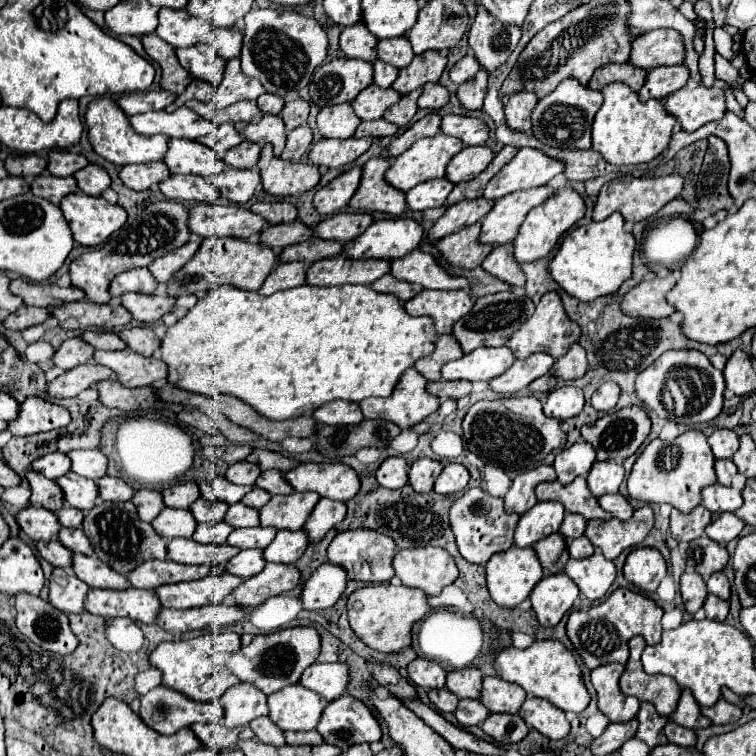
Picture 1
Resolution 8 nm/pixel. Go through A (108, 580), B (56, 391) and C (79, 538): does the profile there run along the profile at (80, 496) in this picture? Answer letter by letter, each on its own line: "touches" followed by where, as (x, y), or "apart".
A: apart
B: apart
C: apart

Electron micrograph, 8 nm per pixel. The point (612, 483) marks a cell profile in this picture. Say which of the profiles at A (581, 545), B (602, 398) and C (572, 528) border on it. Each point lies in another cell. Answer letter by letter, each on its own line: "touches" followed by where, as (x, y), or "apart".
A: apart
B: apart
C: apart

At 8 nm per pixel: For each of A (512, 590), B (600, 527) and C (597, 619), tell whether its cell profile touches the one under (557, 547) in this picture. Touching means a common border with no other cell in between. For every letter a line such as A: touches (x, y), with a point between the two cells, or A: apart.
A: touches (538, 560)
B: apart
C: apart

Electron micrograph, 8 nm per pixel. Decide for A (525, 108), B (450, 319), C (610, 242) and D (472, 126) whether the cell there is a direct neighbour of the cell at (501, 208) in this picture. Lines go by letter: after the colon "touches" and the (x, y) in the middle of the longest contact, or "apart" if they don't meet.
A: apart
B: apart
C: apart
D: apart

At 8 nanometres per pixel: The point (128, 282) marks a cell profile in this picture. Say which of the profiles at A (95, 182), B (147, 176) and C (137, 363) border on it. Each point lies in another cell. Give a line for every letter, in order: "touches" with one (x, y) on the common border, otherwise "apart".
A: apart
B: apart
C: apart

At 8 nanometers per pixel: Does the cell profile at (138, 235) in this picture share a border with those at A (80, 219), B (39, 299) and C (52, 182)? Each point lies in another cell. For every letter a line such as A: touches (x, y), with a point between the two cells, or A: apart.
A: touches (112, 234)
B: touches (79, 289)
C: apart

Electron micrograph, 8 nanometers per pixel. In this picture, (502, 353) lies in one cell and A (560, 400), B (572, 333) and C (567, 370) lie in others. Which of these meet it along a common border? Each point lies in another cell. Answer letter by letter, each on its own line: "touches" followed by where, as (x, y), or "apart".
A: apart
B: touches (511, 351)
C: apart

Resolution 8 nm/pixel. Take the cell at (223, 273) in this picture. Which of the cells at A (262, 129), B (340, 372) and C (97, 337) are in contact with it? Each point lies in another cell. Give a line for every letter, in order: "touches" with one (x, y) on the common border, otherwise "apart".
A: apart
B: touches (231, 285)
C: apart

